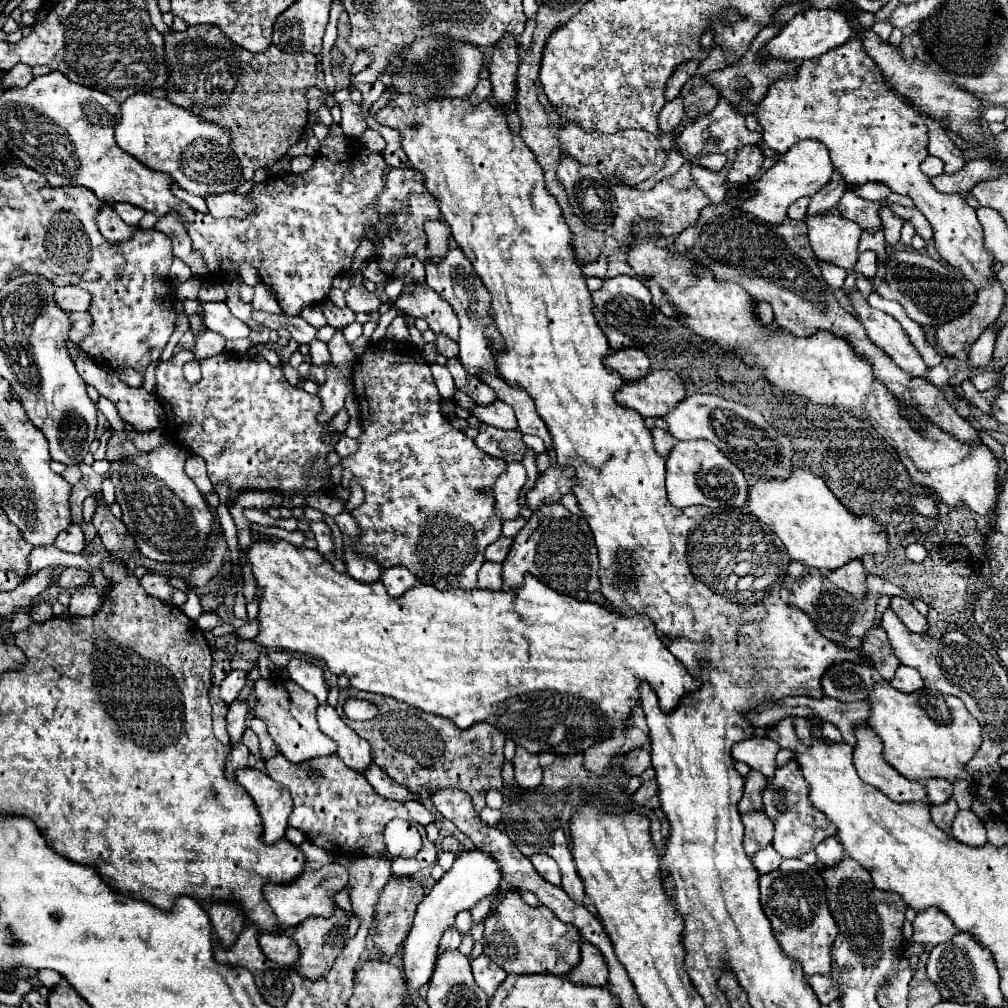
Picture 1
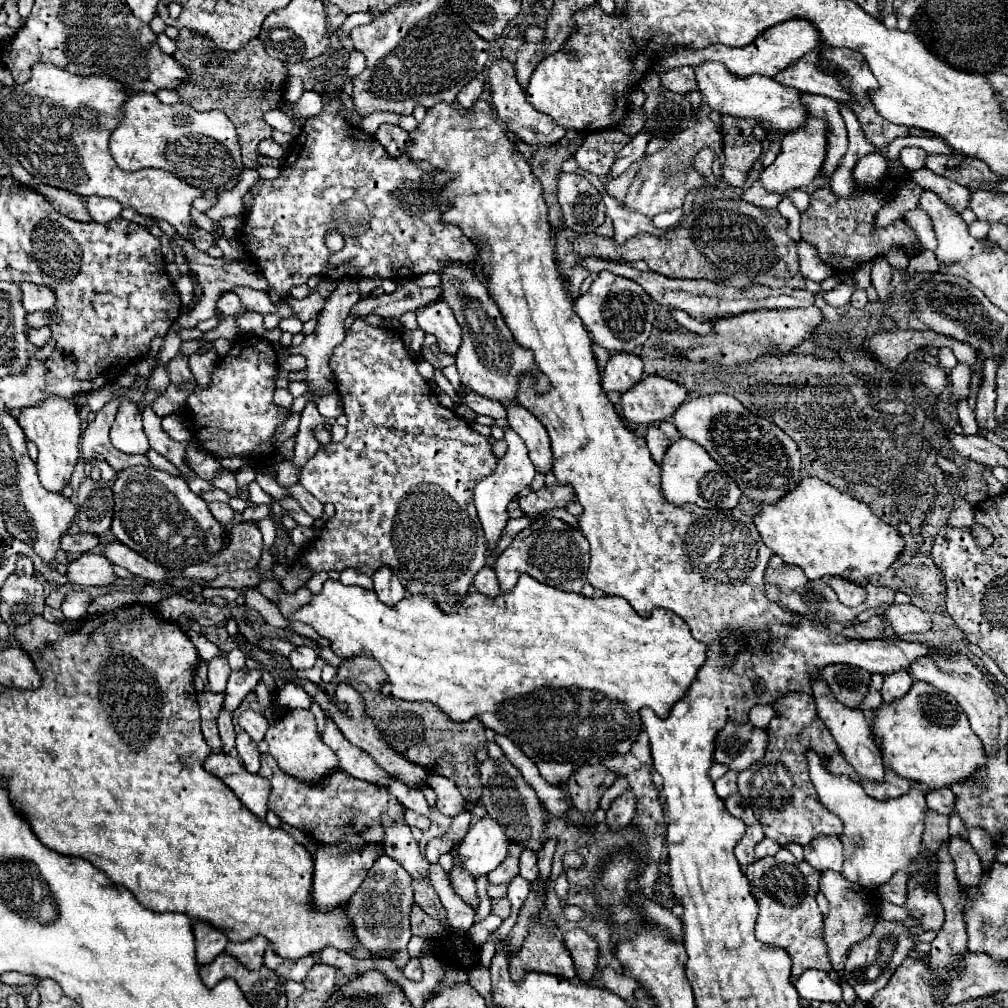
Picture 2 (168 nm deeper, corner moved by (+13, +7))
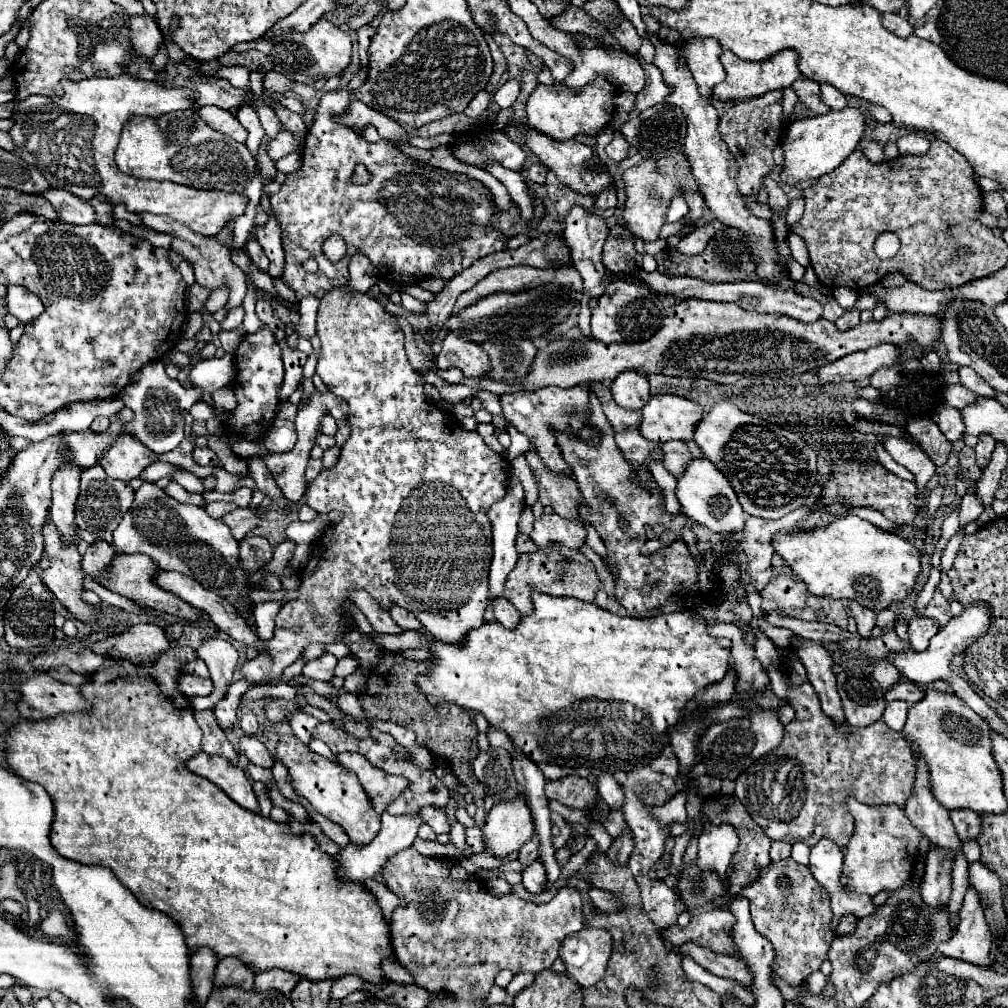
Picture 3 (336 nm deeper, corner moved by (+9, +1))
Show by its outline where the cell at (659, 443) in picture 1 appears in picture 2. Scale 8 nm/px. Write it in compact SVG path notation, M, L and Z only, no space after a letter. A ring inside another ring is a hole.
M650 424L650 426L644 428L644 438L646 438L648 448L650 448L650 452L652 452L652 458L660 464L666 448L668 448L668 444L670 444L670 440L668 440L668 438L664 436L664 432L662 432L658 426L654 426L654 424Z

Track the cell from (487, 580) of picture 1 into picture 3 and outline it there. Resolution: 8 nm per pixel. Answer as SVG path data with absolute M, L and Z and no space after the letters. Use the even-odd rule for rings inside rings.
M500 598L500 600L494 600L490 602L492 610L494 610L494 618L506 626L506 628L516 628L520 624L520 612L506 600L506 598Z

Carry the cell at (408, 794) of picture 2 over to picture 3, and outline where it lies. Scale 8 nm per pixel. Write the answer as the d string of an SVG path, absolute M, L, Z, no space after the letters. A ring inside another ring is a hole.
M424 806L424 808L420 808L420 814L422 814L422 818L426 820L426 824L436 832L436 834L444 834L444 832L450 832L450 822L448 822L448 818L446 818L446 814L444 814L444 810L442 808L432 808L432 806Z

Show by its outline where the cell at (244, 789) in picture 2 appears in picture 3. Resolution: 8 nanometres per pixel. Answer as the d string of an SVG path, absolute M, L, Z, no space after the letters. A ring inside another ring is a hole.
M198 752L196 756L186 760L186 768L220 786L236 804L244 806L246 810L252 812L260 810L246 772L230 764L224 756L210 756L206 752Z

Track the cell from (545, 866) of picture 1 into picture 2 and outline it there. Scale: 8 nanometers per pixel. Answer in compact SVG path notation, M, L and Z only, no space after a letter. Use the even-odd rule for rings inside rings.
M524 850L520 856L520 876L524 876L528 882L538 878L538 856L532 850Z

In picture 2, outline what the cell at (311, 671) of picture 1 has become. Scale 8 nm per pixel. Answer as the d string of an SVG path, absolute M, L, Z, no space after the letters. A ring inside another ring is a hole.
M298 646L292 650L292 654L288 656L292 668L296 670L304 670L304 668L312 668L316 662L316 652L310 646Z

